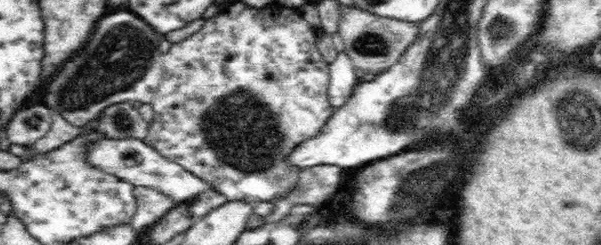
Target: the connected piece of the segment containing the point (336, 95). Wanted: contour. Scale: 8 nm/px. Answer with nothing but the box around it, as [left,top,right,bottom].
[328,52,362,107]

